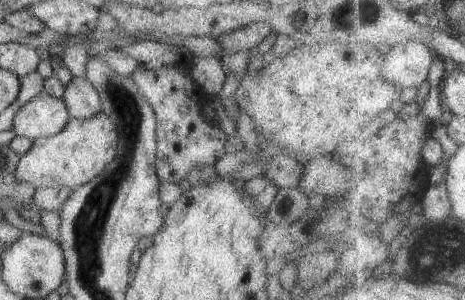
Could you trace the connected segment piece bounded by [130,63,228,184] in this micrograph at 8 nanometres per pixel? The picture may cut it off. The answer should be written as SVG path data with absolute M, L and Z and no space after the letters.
M188 63L174 66L160 66L156 69L136 68L130 74L130 80L136 84L140 94L146 98L156 116L157 156L155 161L157 176L163 183L178 184L184 180L190 170L216 165L225 156L227 135L222 128L207 120L204 101L208 96L192 76Z

